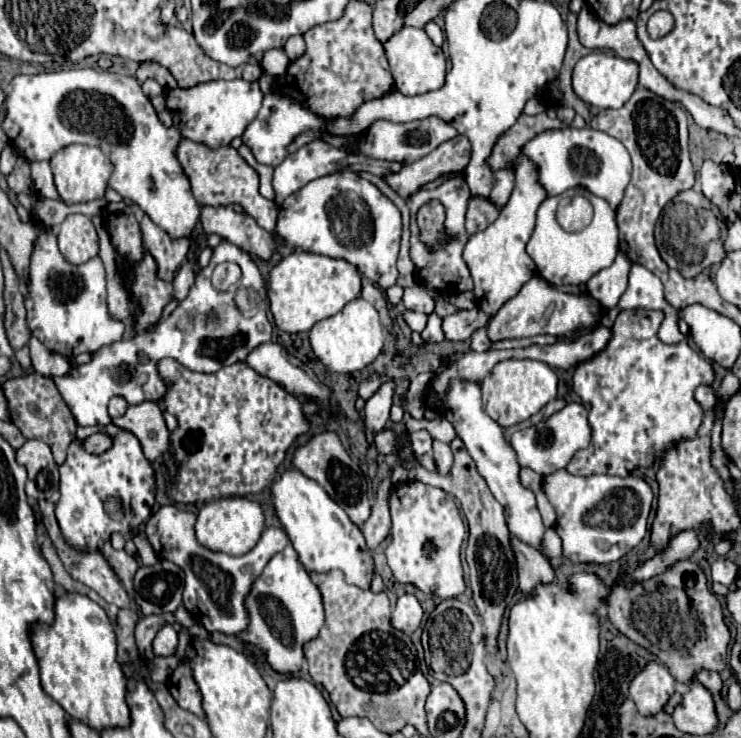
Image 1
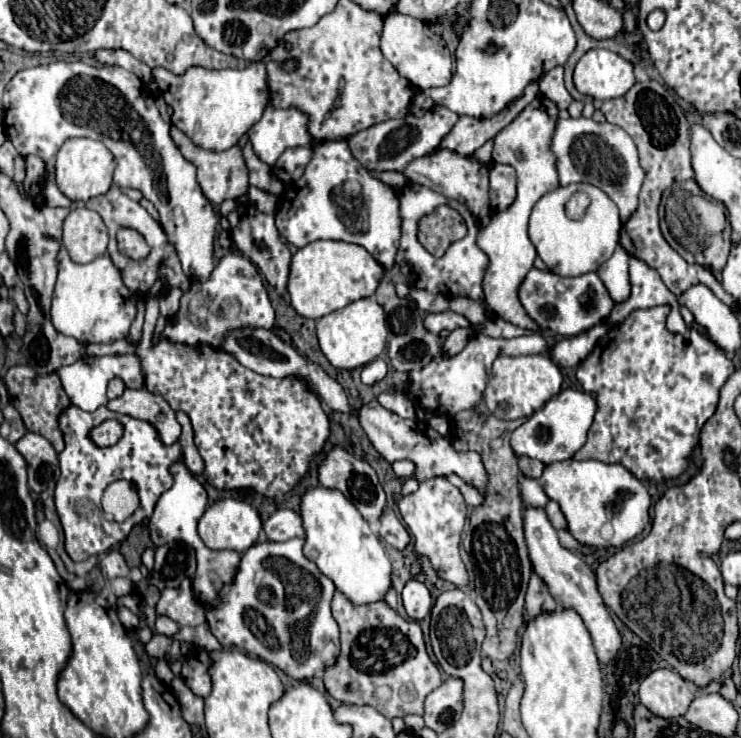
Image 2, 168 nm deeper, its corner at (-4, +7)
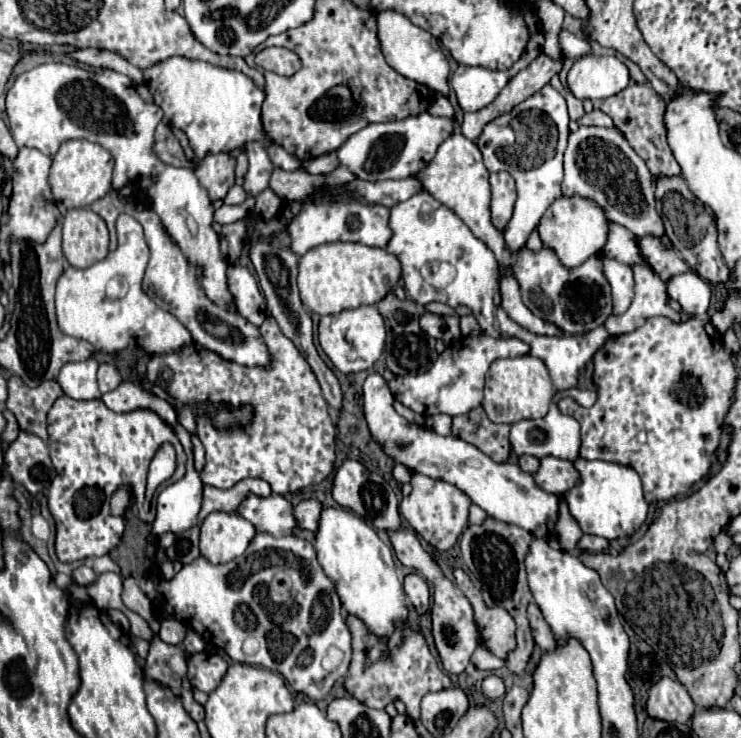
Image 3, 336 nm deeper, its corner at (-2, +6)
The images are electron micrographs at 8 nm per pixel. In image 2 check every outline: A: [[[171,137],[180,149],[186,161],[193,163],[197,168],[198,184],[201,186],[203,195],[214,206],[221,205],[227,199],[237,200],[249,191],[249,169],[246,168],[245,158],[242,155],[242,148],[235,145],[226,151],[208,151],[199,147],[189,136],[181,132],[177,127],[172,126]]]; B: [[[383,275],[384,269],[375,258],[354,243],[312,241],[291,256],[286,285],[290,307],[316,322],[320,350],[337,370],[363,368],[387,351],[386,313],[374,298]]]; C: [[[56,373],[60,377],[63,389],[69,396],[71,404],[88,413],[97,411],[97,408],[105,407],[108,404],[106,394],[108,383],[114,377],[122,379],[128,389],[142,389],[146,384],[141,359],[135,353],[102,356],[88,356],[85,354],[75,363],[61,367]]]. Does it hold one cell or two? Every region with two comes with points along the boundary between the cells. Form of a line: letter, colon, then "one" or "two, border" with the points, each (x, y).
A: one
B: two, border (373, 296), (352, 300), (345, 306), (332, 310), (315, 321)
C: one

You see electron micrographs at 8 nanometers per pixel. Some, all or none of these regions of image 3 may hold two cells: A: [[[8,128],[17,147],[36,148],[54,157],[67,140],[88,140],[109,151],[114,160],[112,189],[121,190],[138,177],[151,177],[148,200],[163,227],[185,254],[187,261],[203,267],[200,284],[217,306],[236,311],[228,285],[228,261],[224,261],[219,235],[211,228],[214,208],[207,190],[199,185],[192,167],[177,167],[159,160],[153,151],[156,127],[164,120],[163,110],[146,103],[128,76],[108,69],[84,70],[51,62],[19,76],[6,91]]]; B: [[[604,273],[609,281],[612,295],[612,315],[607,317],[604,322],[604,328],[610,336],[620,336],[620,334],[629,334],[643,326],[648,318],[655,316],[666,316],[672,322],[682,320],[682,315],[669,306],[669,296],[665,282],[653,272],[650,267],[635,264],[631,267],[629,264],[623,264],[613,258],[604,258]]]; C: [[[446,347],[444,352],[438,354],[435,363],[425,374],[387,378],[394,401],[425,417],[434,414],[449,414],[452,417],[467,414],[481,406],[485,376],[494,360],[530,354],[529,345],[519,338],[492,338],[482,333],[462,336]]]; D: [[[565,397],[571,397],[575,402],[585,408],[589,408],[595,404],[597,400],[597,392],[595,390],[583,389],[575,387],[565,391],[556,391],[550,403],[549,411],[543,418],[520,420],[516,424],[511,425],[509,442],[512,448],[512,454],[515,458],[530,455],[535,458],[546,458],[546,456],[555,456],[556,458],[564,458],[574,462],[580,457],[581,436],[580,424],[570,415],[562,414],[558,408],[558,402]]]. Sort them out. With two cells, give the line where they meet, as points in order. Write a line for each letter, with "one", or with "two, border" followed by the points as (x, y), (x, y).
A: one
B: two, border (632, 267), (633, 297), (625, 311), (612, 315)
C: one
D: one

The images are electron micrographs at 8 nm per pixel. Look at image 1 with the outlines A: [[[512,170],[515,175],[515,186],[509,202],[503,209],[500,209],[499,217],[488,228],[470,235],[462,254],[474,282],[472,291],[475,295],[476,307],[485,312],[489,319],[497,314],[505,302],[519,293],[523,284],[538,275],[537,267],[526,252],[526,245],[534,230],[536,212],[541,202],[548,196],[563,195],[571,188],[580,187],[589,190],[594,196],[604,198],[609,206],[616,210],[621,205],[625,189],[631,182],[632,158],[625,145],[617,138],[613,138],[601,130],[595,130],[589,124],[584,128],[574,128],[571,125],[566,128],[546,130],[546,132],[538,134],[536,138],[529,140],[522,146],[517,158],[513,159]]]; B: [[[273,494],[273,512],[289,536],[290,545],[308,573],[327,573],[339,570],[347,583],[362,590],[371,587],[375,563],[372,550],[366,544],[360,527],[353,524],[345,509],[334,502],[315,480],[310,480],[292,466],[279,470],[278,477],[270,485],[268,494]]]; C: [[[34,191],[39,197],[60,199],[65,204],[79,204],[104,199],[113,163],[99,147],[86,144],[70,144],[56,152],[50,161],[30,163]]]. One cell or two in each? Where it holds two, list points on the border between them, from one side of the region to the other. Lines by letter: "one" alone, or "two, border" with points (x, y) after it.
A: two, border (520, 153), (524, 153), (534, 163), (538, 171), (538, 181), (548, 195)
B: one
C: two, border (50, 161), (53, 184), (59, 198)

